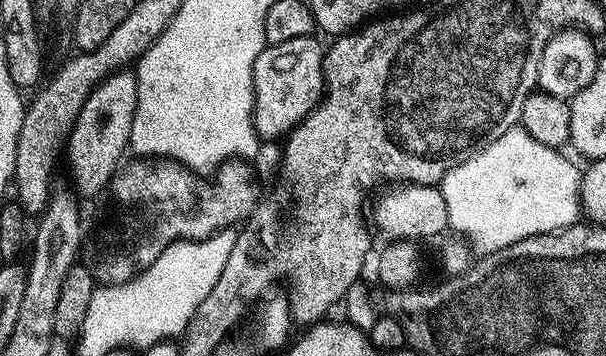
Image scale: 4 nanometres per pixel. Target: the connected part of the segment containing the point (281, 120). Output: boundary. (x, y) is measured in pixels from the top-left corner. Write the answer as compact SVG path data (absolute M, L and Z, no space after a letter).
M313 35L295 37L291 41L270 43L255 57L253 66L253 121L257 125L257 134L262 140L284 136L292 130L306 115L317 106L325 82L323 70L323 47L316 43Z

